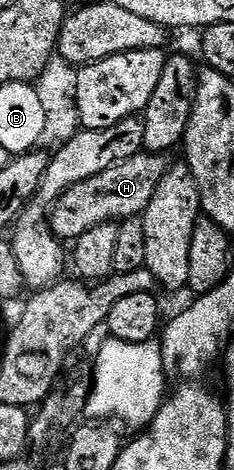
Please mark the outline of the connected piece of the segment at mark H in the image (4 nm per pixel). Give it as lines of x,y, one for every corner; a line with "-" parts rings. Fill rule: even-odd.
139,151
131,158
71,186
53,203
48,218
50,232
62,242
76,242
95,226
120,222
132,216
141,216
145,207
155,198
155,190
163,174
171,167
170,161
156,152

